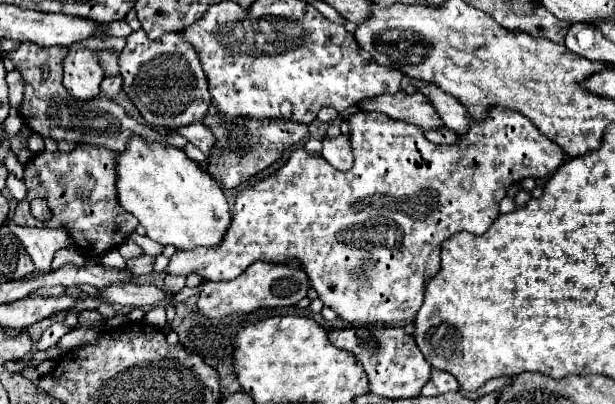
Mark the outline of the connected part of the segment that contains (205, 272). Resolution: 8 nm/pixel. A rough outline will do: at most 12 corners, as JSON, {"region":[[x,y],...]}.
{"region":[[492,110],[456,144],[348,118],[354,168],[298,148],[168,274],[298,258],[362,326],[414,320],[440,244],[564,158]]}

